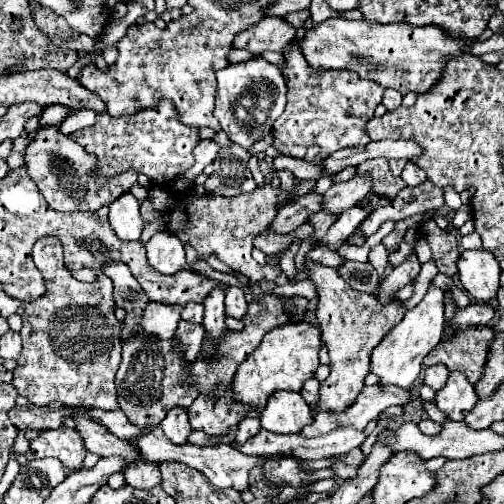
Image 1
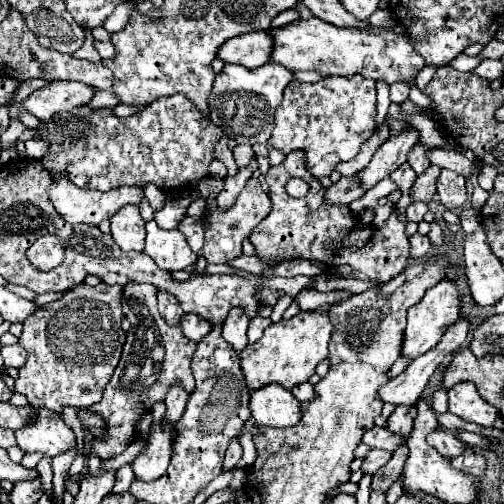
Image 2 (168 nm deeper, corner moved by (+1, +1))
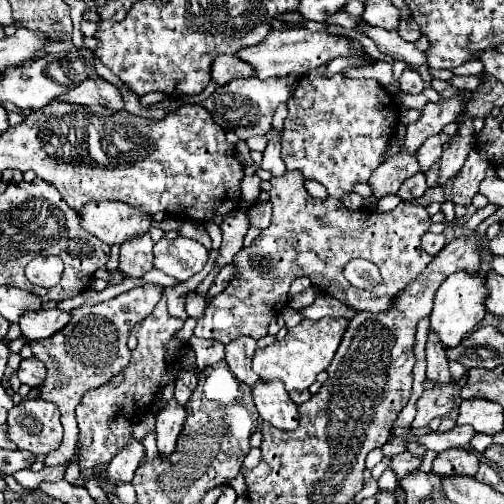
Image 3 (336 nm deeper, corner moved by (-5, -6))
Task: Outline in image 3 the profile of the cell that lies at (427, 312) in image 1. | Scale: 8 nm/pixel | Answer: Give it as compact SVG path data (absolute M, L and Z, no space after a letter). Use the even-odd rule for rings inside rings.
M457 271L451 275L437 291L435 295L435 307L431 313L431 331L435 331L445 347L455 347L463 341L465 335L469 335L477 323L485 317L485 295L487 295L487 277L483 273L467 273Z

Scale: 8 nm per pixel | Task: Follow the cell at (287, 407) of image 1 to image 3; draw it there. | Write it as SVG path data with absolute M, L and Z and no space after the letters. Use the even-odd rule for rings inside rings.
M275 379L275 383L257 381L253 385L251 397L259 411L259 417L271 423L277 429L291 431L299 425L299 411L297 405L289 399L283 383Z

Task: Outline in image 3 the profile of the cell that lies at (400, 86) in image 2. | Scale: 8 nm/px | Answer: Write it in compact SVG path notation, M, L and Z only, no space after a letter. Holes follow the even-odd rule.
M405 67L399 83L401 83L401 91L405 91L405 93L421 93L425 87L419 71L415 71L411 67Z

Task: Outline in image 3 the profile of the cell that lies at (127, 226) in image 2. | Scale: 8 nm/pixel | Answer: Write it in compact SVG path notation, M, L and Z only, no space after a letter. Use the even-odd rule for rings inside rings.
M147 235L131 239L121 245L121 255L119 255L119 271L125 277L139 279L147 271L153 269L153 239Z

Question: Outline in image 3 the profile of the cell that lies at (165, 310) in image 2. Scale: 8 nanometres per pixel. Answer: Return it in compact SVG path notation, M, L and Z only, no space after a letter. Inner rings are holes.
M211 250L205 267L202 271L195 274L193 279L189 279L189 281L185 281L185 283L177 283L177 285L173 285L173 287L165 287L163 295L167 297L167 309L169 309L169 313L171 313L173 317L179 317L179 319L183 319L183 321L189 317L189 315L185 313L185 297L187 297L189 291L195 291L195 287L197 287L214 268L217 255L219 255L219 250Z

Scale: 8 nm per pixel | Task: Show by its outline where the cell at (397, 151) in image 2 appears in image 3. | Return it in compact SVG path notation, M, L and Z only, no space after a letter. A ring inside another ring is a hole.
M463 93L455 95L451 99L441 97L437 103L427 103L423 107L423 115L419 117L419 121L415 121L407 127L405 149L401 153L409 153L409 155L417 153L427 137L441 133L441 129L447 123L455 123L455 119L461 115L463 107L465 107Z

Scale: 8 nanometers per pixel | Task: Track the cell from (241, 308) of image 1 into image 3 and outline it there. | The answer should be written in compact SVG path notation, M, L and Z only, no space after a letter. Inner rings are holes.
M251 337L235 339L225 347L225 363L229 365L233 375L245 385L255 385L259 381L259 377L251 369L251 359L255 355L255 349L257 341Z

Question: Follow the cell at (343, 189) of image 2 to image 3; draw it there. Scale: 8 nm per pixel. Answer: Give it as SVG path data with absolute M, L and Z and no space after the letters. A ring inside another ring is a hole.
M397 153L379 165L379 169L371 175L369 185L373 187L375 197L383 197L387 193L397 193L399 185L417 173L421 173L421 167L415 155Z

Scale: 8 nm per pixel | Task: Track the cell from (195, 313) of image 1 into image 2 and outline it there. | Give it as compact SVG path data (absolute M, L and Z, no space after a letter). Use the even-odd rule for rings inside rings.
M183 314L179 324L183 328L183 334L195 342L199 342L211 330L211 324L207 320L201 320L201 316L193 316L193 314Z

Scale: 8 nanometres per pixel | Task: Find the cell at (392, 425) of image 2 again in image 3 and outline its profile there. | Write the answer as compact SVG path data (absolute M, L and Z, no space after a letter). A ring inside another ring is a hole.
M451 381L447 385L437 385L431 391L423 391L417 401L417 417L411 427L419 429L435 417L447 417L455 405L455 385L457 381Z

